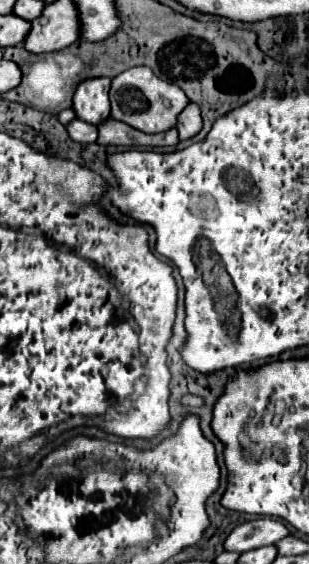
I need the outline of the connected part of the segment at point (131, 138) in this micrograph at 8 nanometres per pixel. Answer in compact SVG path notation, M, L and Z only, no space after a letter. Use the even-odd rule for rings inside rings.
M105 118L99 126L99 144L119 144L119 146L171 146L177 144L179 136L175 128L169 128L165 132L155 132L155 134L147 134L141 132L137 128L131 128L129 124L123 124L115 118Z

